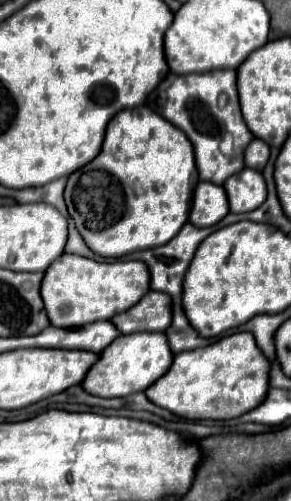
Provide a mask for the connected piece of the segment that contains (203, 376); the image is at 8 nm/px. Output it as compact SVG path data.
M235 332L231 336L221 338L219 342L211 344L211 346L197 348L193 352L175 354L169 372L165 376L161 376L161 380L157 380L153 386L149 386L149 390L145 394L149 400L153 400L153 404L157 404L177 416L183 416L183 418L231 420L231 418L239 418L239 416L255 410L257 406L261 406L263 400L267 398L267 390L269 390L269 360L257 346L251 332Z

